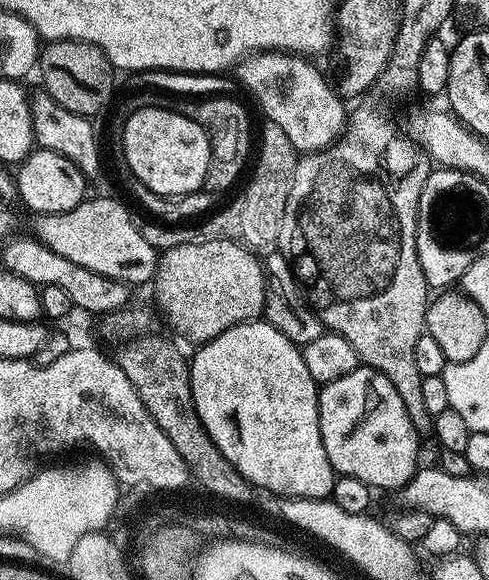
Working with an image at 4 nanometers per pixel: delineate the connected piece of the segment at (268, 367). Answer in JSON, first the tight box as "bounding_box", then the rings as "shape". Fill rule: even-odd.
{"bounding_box":[190,319,337,499],"shape":[[[265,319],[246,321],[240,325],[233,326],[229,331],[217,335],[211,341],[202,342],[198,346],[195,358],[190,358],[190,377],[192,403],[195,407],[196,415],[203,425],[203,429],[211,437],[213,443],[220,449],[221,455],[239,472],[246,481],[260,489],[268,489],[281,496],[287,497],[314,497],[316,499],[330,498],[334,491],[334,483],[337,478],[335,468],[329,463],[329,455],[325,455],[325,443],[321,439],[321,427],[319,426],[319,390],[320,386],[309,375],[309,367],[305,367],[300,346],[294,345],[277,327],[273,327]]]}

